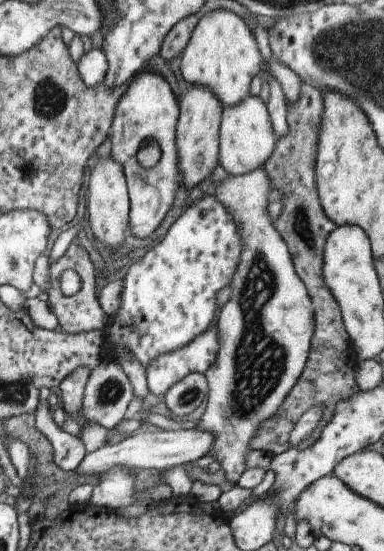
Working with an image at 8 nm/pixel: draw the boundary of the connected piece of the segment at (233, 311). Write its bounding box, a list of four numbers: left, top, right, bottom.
[194,168,314,485]

